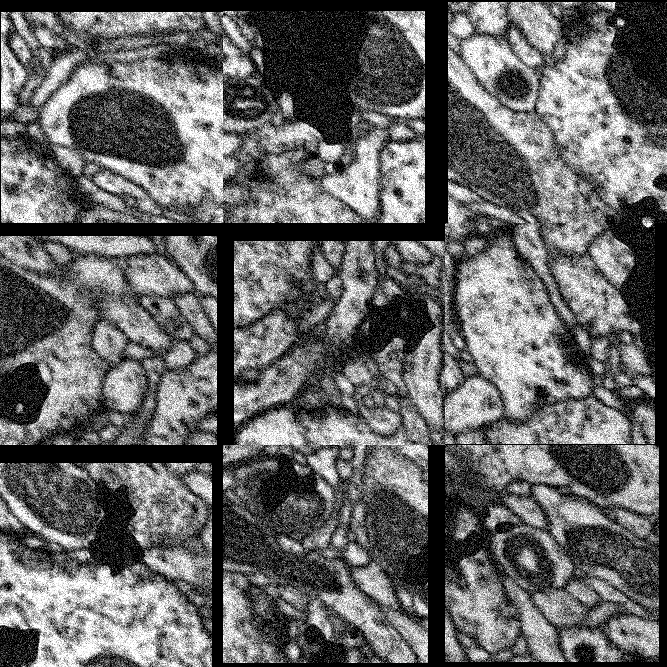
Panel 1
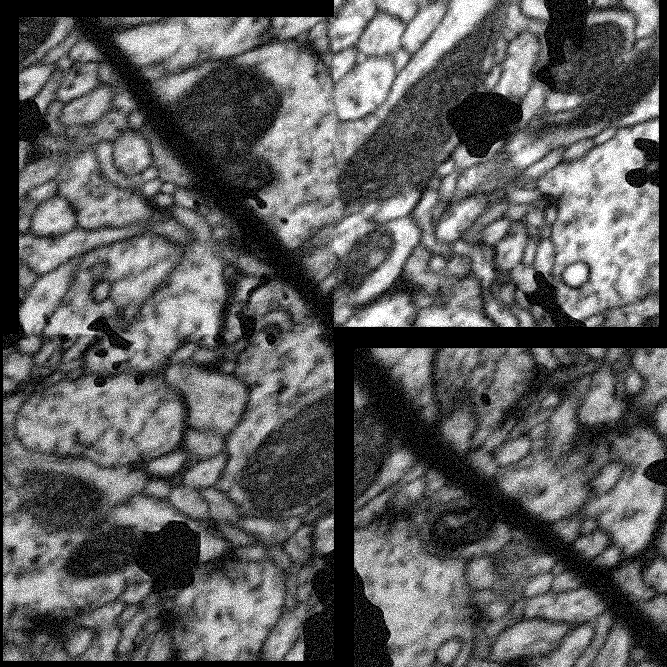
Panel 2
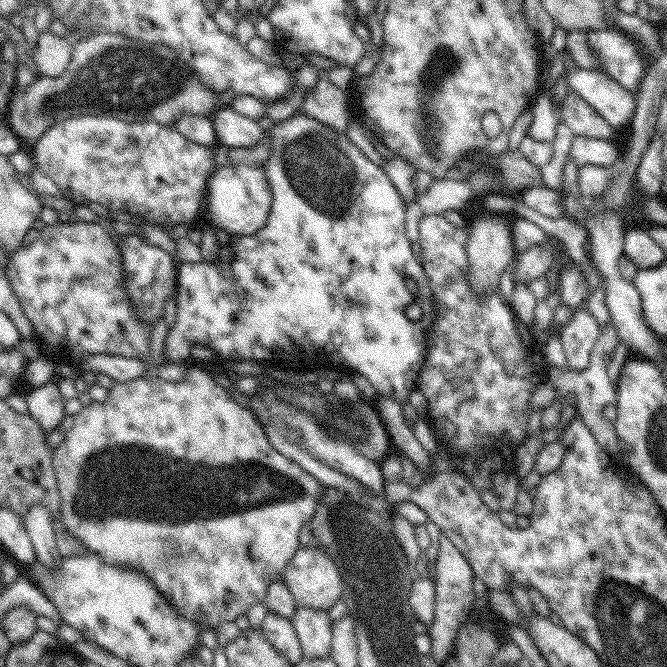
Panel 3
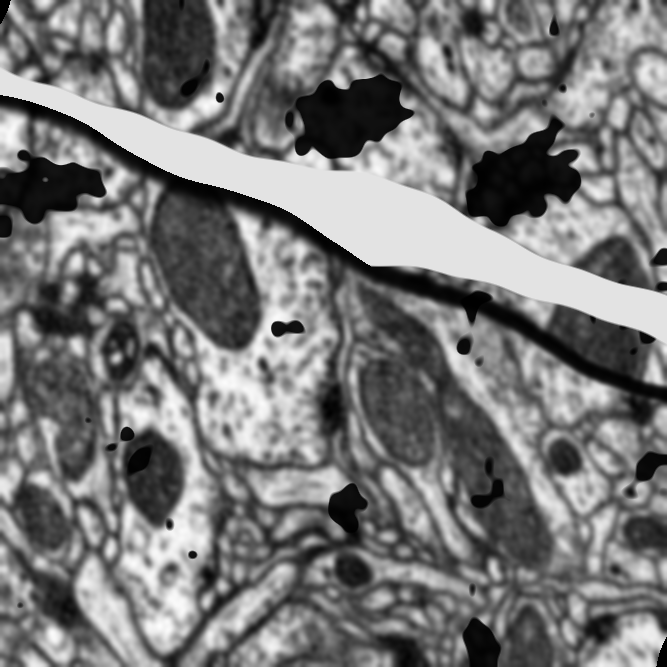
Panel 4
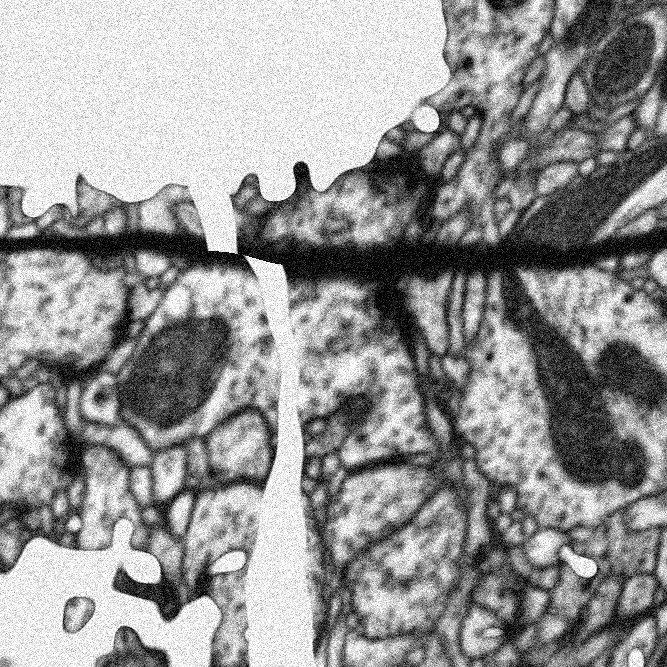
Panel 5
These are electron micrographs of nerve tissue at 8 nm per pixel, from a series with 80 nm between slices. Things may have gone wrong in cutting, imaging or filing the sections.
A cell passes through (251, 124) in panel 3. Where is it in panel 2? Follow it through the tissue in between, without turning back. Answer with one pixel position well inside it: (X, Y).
(202, 474)

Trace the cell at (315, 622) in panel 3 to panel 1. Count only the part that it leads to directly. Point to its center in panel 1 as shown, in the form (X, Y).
(489, 13)

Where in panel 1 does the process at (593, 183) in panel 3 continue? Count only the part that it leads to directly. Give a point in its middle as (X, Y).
(530, 556)

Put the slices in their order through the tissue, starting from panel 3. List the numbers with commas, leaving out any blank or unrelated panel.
3, 5, 2, 1, 4

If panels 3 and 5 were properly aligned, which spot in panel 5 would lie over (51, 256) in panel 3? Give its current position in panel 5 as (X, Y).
(383, 606)

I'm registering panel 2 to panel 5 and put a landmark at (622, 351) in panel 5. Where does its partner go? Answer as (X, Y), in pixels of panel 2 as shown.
(262, 103)

